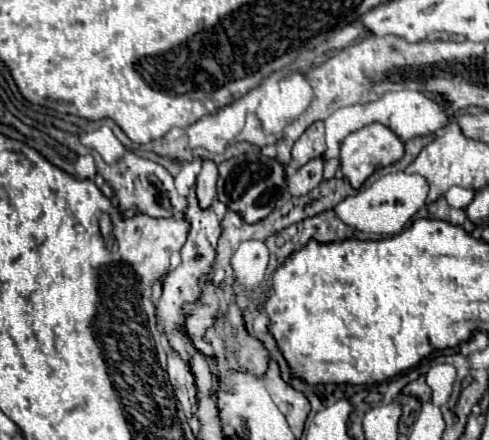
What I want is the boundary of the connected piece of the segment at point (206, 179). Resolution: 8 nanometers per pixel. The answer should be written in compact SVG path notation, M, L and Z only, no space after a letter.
M210 159L202 161L202 171L198 175L198 185L196 185L196 193L198 193L198 201L200 207L210 207L214 195L216 195L216 179L218 179L218 165Z

